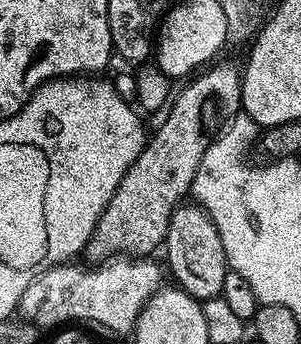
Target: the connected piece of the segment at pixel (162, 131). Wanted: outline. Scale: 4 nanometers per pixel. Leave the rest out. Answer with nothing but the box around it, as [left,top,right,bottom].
[84,68,242,263]

